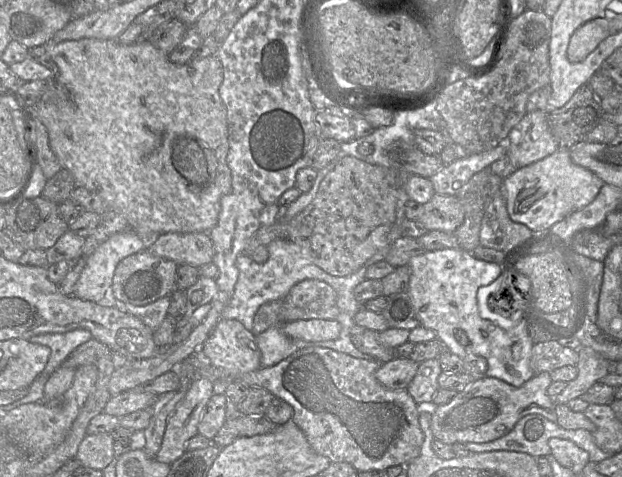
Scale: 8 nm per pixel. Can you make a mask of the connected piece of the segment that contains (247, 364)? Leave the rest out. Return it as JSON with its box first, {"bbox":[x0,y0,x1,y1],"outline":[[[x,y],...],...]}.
{"bbox":[199,318,262,378],"outline":[[[221,318],[199,352],[204,360],[228,372],[231,378],[262,367],[256,336],[235,319]]]}

